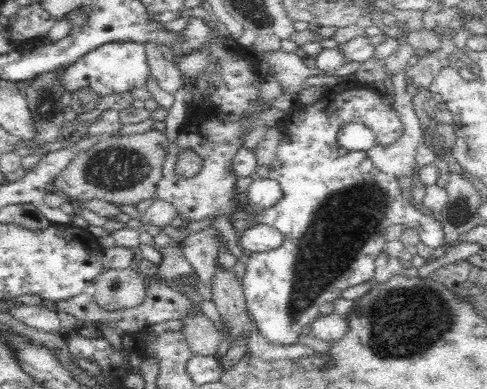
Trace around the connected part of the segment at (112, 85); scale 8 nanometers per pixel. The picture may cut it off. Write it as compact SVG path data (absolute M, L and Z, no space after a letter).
M134 41L107 42L87 52L74 64L66 67L59 76L64 91L73 93L82 88L98 93L101 97L121 93L129 94L133 89L144 88L150 76L149 62L142 43Z

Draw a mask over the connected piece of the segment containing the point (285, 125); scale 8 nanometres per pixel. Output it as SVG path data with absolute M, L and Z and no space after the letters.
M368 85L333 96L326 94L311 106L295 102L281 121L283 137L270 164L268 176L280 183L281 198L274 206L259 209L260 214L254 215L253 219L255 224L276 227L284 240L272 250L252 253L240 280L256 328L270 344L296 344L304 327L319 314L320 306L340 297L346 288L371 280L374 276L374 260L387 242L385 232L390 224L413 228L418 232L420 241L428 248L446 246L442 223L412 202L409 192L400 187L397 176L378 170L366 150L352 152L338 142L340 128L355 122L361 122L374 131L376 145L392 144L403 133L403 124L394 107L388 107L385 98L375 94Z

